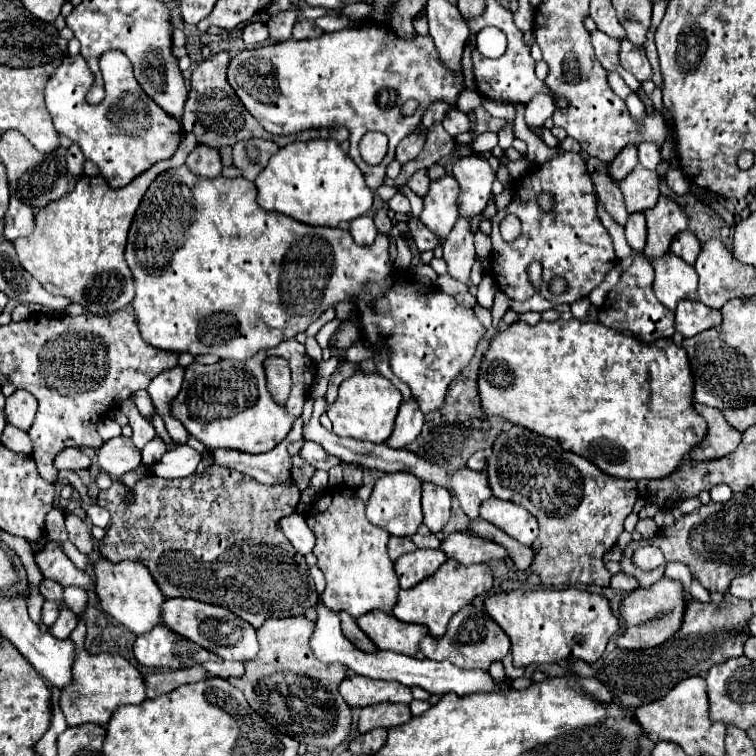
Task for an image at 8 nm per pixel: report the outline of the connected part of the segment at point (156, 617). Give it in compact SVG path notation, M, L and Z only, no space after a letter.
M101 559L99 563L95 563L95 591L103 611L107 611L115 621L129 627L137 635L147 633L161 623L161 613L163 613L161 607L165 595L159 591L159 585L151 577L149 569L139 561L111 563L107 559Z

